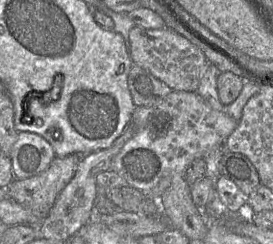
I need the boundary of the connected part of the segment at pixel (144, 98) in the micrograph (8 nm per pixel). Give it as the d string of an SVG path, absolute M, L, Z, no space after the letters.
M134 62L128 75L128 86L135 106L151 106L172 91L168 85Z

